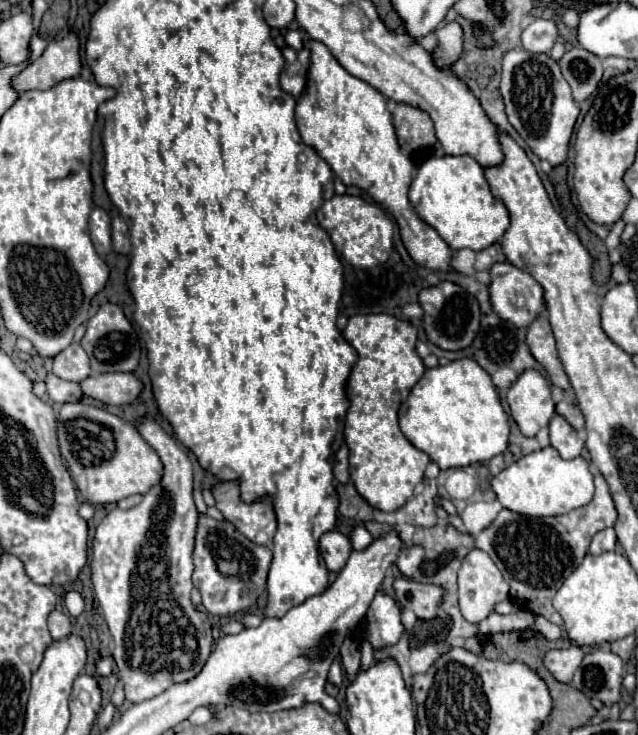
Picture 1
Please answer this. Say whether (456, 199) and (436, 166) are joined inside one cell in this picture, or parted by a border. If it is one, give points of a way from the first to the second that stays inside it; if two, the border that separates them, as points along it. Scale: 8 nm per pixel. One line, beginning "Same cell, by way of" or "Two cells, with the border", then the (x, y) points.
Same cell, by way of (448, 183)

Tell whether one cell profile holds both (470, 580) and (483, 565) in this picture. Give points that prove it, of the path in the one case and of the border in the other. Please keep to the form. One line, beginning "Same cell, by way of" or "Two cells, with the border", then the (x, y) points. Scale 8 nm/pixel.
Same cell, by way of (480, 580)

